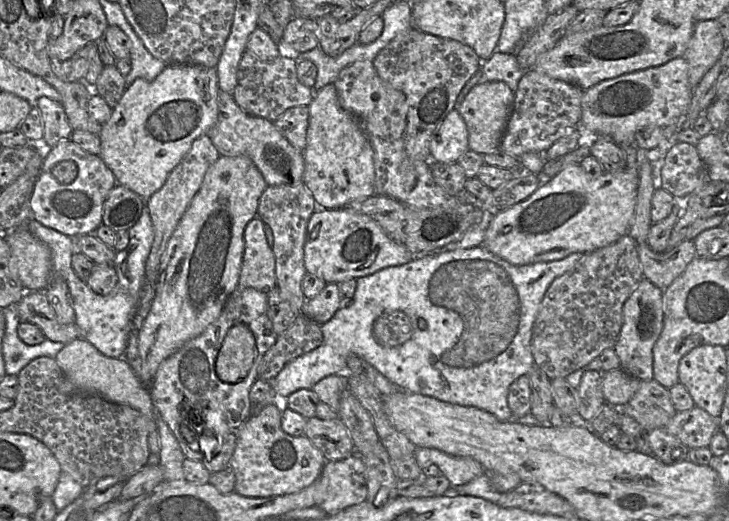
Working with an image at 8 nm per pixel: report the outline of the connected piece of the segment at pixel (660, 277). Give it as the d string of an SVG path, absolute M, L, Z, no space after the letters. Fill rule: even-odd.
M684 240L675 248L662 253L654 252L647 242L643 242L637 244L637 252L643 278L662 290L670 286L697 257L693 240Z

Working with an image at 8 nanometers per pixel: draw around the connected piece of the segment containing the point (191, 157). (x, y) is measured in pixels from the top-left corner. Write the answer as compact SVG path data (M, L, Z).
M208 135L195 139L182 161L169 173L164 185L147 201L147 207L154 229L154 240L145 265L145 281L156 282L161 257L167 243L188 208L193 197L199 191L208 168L220 157Z

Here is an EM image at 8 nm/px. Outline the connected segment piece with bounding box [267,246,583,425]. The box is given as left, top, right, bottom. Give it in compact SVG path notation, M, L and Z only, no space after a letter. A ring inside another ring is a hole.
M477 246L473 248L457 249L439 253L427 253L424 256L416 256L413 260L403 265L387 267L374 274L357 278L356 291L352 298L352 301L346 307L339 308L339 310L329 321L321 324L321 331L323 336L321 345L314 350L289 361L271 381L267 382L270 382L272 390L277 395L288 397L290 394L299 389L311 389L323 378L334 374L346 373L346 371L348 371L346 362L347 357L350 354L355 354L375 367L385 378L387 378L390 382L392 382L402 390L430 396L440 401L452 404L476 407L493 414L501 421L517 420L520 423L526 425L542 425L539 424L538 420L531 413L528 413L519 419L513 419L513 414L508 406L507 401L508 391L510 385L517 378L522 375L528 375L532 367L535 366L531 350L532 329L538 316L540 305L545 293L547 292L552 282L556 278L569 271L581 259L582 255L583 253L574 252L561 260L516 266L493 254L484 246ZM394 310L403 311L410 318L413 327L413 333L411 338L402 345L395 347L384 347L375 340L375 337L373 335L373 323L385 311Z

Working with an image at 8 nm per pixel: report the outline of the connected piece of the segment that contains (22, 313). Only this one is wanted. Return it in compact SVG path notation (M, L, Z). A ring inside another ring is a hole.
M24 288L25 295L15 304L15 310L21 322L33 323L44 333L47 339L67 344L80 338L76 323L62 324L57 320L45 291L33 291Z

